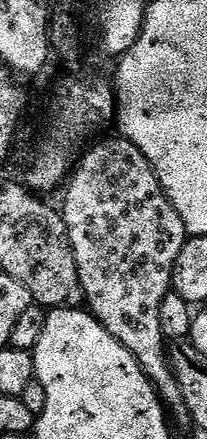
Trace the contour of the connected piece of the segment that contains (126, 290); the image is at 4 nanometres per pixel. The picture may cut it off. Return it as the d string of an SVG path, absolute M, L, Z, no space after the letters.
M115 137L97 146L89 145L81 153L63 191L62 213L74 252L74 264L78 264L78 280L87 309L99 320L102 328L106 328L106 332L118 340L118 344L122 344L136 357L137 364L156 387L156 393L160 395L160 401L165 407L173 415L176 413L184 416L188 409L182 400L176 377L172 374L172 367L168 365L166 339L162 324L158 321L158 308L162 308L162 300L172 290L174 264L178 260L178 252L182 252L190 235L182 224L182 216L178 216L164 195L150 160L146 160L140 149L127 138Z

